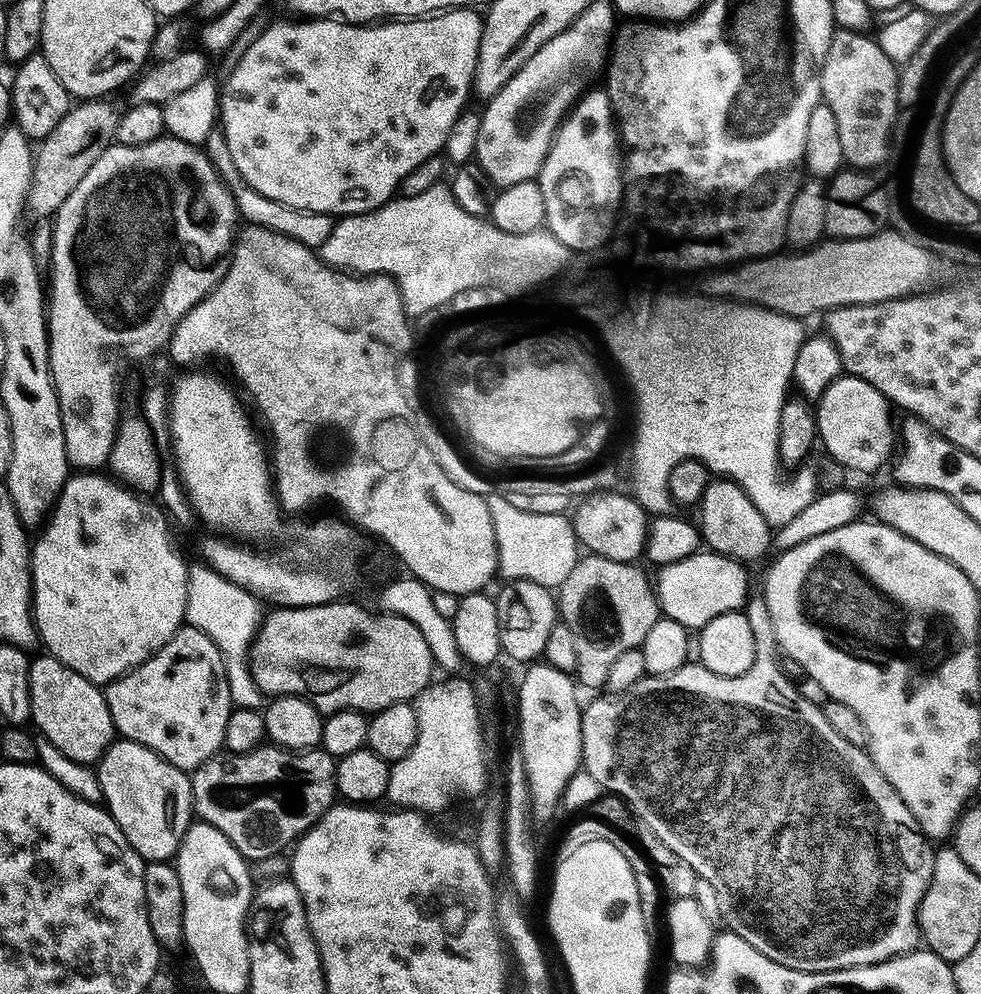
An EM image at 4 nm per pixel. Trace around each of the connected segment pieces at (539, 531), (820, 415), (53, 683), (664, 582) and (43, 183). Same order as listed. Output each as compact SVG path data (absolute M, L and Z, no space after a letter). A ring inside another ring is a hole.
M504 494L487 497L487 502L500 551L499 575L508 582L538 582L538 586L559 590L582 559L582 545L574 532L573 521L567 515L525 514Z
M844 374L833 382L814 408L819 443L840 468L852 472L876 472L889 467L898 448L898 432L892 428L893 405L870 382Z
M41 654L32 660L30 670L30 702L35 731L50 741L66 758L79 764L99 765L117 739L116 723L101 685L91 684L82 674L70 670L53 656ZM40 731L40 732L39 732Z
M701 550L677 564L665 564L659 572L660 577L655 577L654 587L660 599L661 613L689 630L703 630L714 622L714 618L741 611L750 599L749 569L737 560L711 550Z
M87 101L79 103L73 107L63 122L55 128L51 136L45 139L37 149L35 157L35 170L33 176L33 184L28 198L27 211L33 219L37 221L44 218L53 219L60 212L62 206L65 205L66 199L74 194L74 190L78 188L79 183L86 178L94 163L101 157L105 149L112 146L116 140L117 128L123 116L121 109L117 109L113 101Z

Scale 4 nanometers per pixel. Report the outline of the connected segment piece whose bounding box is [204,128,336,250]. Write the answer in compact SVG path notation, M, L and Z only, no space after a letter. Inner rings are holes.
M217 128L211 132L204 149L218 170L224 184L230 189L233 198L235 198L237 212L249 225L270 229L271 232L282 233L284 236L290 237L292 240L296 240L313 250L322 250L324 248L336 225L333 217L320 216L317 212L298 211L296 208L274 202L273 199L268 199L254 191L242 176L242 172L238 170L238 166L235 165L234 156L230 151L229 143L222 128Z

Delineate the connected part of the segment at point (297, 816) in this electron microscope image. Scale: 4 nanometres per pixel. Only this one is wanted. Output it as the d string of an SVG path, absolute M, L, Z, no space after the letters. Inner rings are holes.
M261 746L250 753L221 754L196 769L192 776L194 812L203 823L214 826L249 862L261 862L279 856L310 831L338 800L336 791L337 757L323 750L292 751L275 746Z

